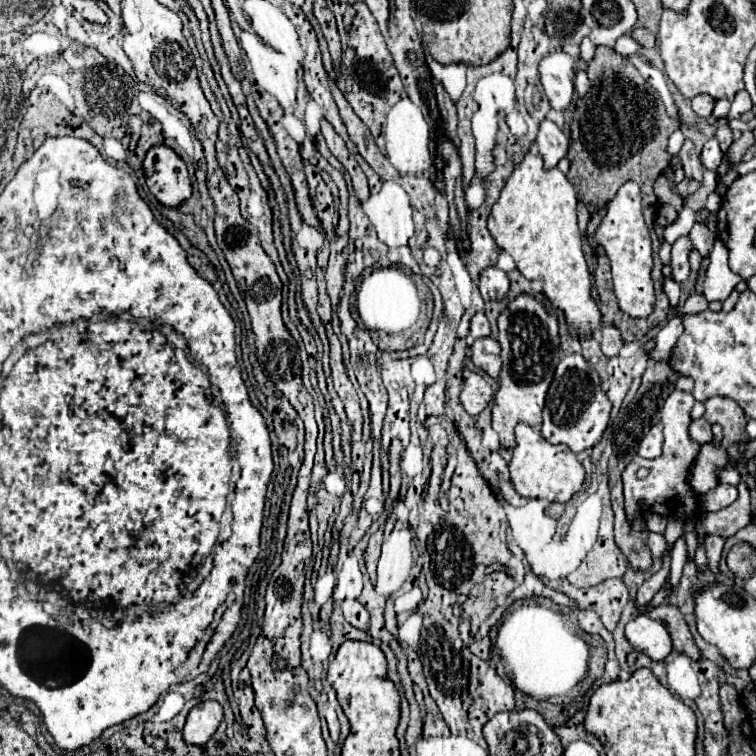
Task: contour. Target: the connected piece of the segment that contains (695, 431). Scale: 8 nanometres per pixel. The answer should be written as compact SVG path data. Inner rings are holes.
M704 417L692 421L692 425L689 426L689 435L692 437L692 441L696 441L700 445L706 445L713 440L711 425Z

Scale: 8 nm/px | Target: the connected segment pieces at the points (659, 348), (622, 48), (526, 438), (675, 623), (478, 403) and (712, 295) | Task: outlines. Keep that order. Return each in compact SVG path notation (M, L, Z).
M672 317L668 319L668 323L660 329L660 333L656 335L656 347L650 351L648 359L660 363L660 361L668 361L672 355L672 349L676 345L676 339L682 335L682 319L680 317Z
M626 34L618 39L614 49L619 54L626 56L625 53L627 53L628 55L637 53L639 47L639 44L635 42L629 34Z
M526 423L516 425L516 447L512 447L508 471L520 497L540 497L546 501L566 503L574 493L582 489L584 483L584 467L576 455L566 445L552 445Z
M670 603L658 605L658 607L648 611L648 617L658 619L658 621L662 621L666 625L666 629L668 629L668 633L672 637L672 643L674 643L674 651L684 653L690 659L698 659L700 657L700 651L694 645L692 633L688 629L686 621L684 621L684 615L678 611L678 607L674 607Z
M470 373L464 381L460 401L468 415L478 415L484 411L484 407L492 399L492 387L486 383L486 379L478 373Z
M718 239L710 253L710 265L704 279L704 297L708 301L724 301L740 281L742 277L728 267L726 245Z

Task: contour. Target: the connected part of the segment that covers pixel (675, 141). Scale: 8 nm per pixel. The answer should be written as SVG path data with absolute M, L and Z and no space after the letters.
M676 130L668 140L667 150L668 152L674 157L677 156L679 153L683 143L684 143L684 135L682 134L681 130Z

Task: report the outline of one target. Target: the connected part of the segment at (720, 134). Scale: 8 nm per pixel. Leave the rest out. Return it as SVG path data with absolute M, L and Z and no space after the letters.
M720 119L716 123L716 139L720 141L720 149L726 155L730 145L732 145L732 131L728 129L728 119Z

